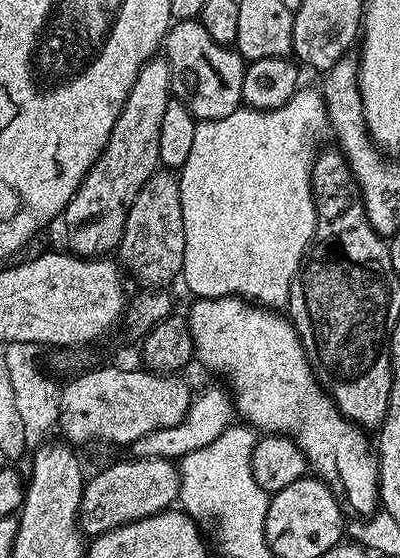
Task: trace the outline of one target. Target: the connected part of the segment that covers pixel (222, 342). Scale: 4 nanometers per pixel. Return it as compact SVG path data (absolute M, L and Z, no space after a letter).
M227 295L223 299L195 299L191 312L185 318L195 342L194 358L200 359L211 373L224 375L226 386L233 396L234 410L240 420L263 433L286 435L299 444L308 468L322 479L341 500L348 512L362 517L376 513L379 502L379 457L373 450L373 443L366 439L364 428L350 423L331 402L316 379L307 351L294 326L282 314L256 305L242 297Z

